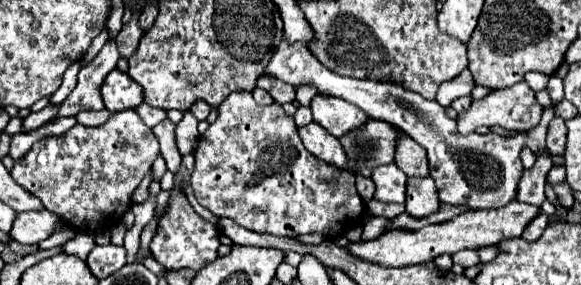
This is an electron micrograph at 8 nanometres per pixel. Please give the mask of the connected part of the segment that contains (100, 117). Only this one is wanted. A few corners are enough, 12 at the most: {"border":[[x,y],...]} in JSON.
{"border":[[81,111],[77,123],[87,127],[103,125],[109,111]]}

